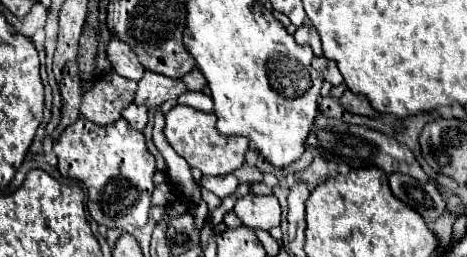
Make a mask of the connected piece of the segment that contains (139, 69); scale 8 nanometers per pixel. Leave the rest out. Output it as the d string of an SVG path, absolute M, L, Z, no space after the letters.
M112 38L110 44L108 44L108 48L106 48L106 52L108 52L108 58L112 62L112 68L120 76L136 80L136 82L142 78L144 66L140 64L138 56L134 56L134 50L126 42L122 42L118 38Z

